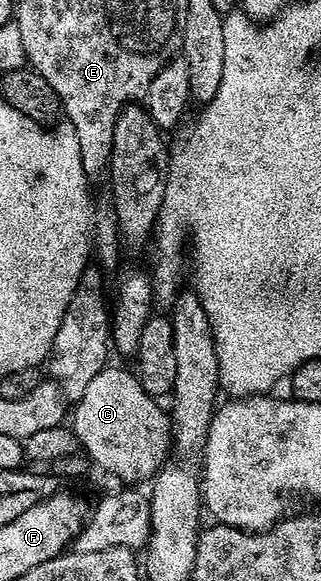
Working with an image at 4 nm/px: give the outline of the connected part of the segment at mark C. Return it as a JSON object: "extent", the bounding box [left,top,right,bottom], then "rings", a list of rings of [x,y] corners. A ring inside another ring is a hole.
{"extent":[72,365,172,485],"rings":[[[107,365],[102,368],[92,381],[88,381],[88,389],[79,397],[72,407],[72,430],[78,438],[81,450],[90,458],[91,464],[118,479],[123,479],[126,485],[142,485],[153,480],[163,463],[167,462],[172,451],[172,432],[170,430],[170,417],[164,410],[161,402],[155,396],[149,395],[142,388],[137,374],[133,370],[125,371],[122,367]]]}

